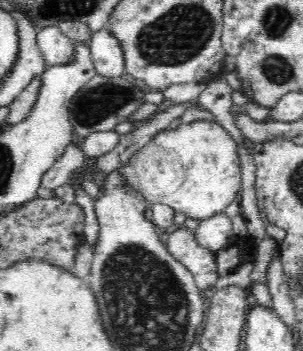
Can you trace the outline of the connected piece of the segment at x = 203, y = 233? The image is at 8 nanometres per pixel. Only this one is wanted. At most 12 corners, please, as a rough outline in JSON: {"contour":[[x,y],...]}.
{"contour":[[224,213],[202,220],[198,243],[213,252],[233,240],[232,220]]}

